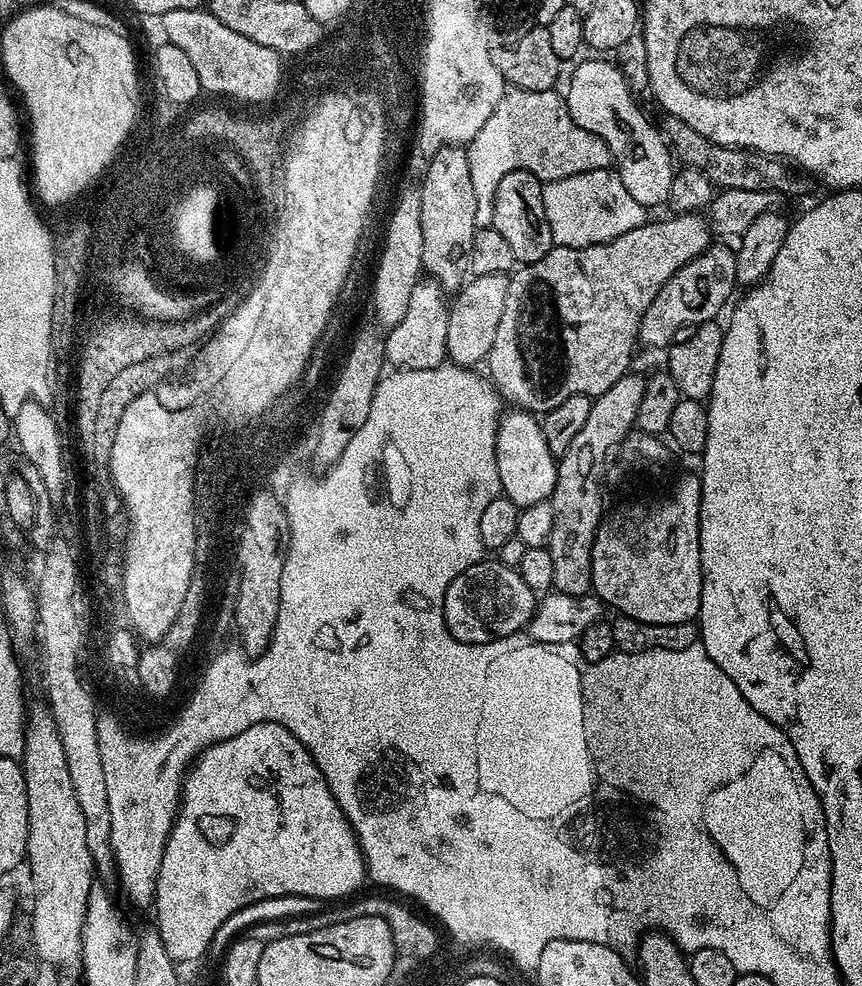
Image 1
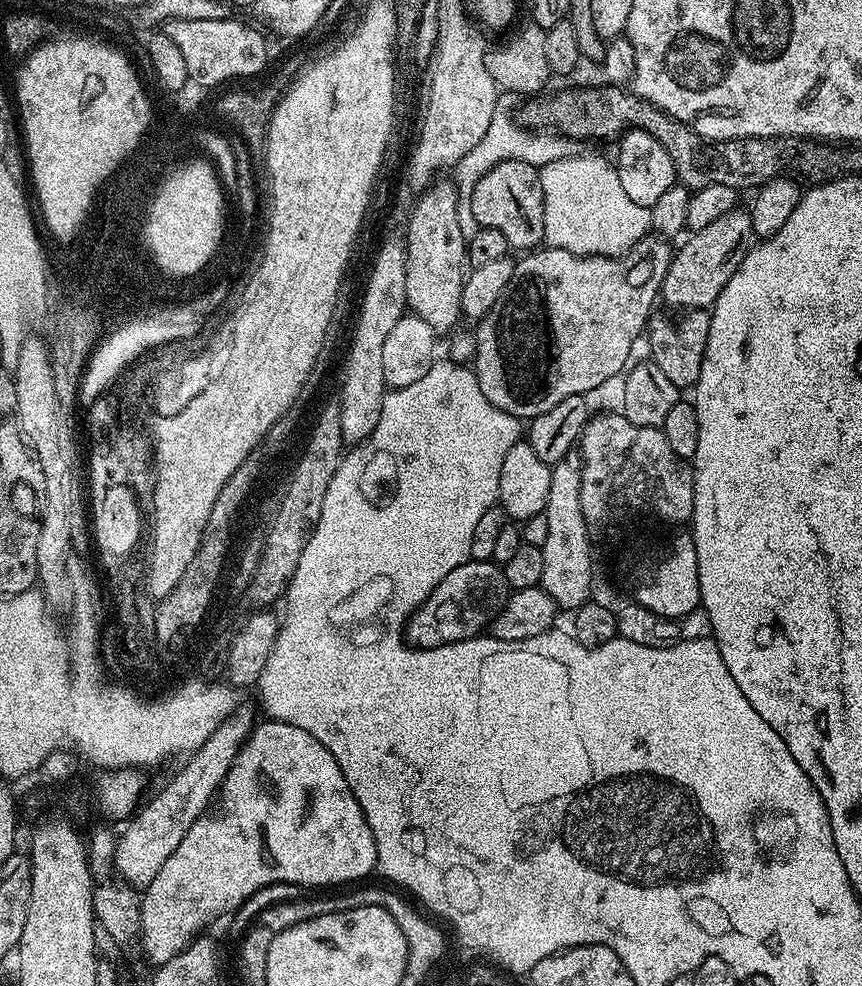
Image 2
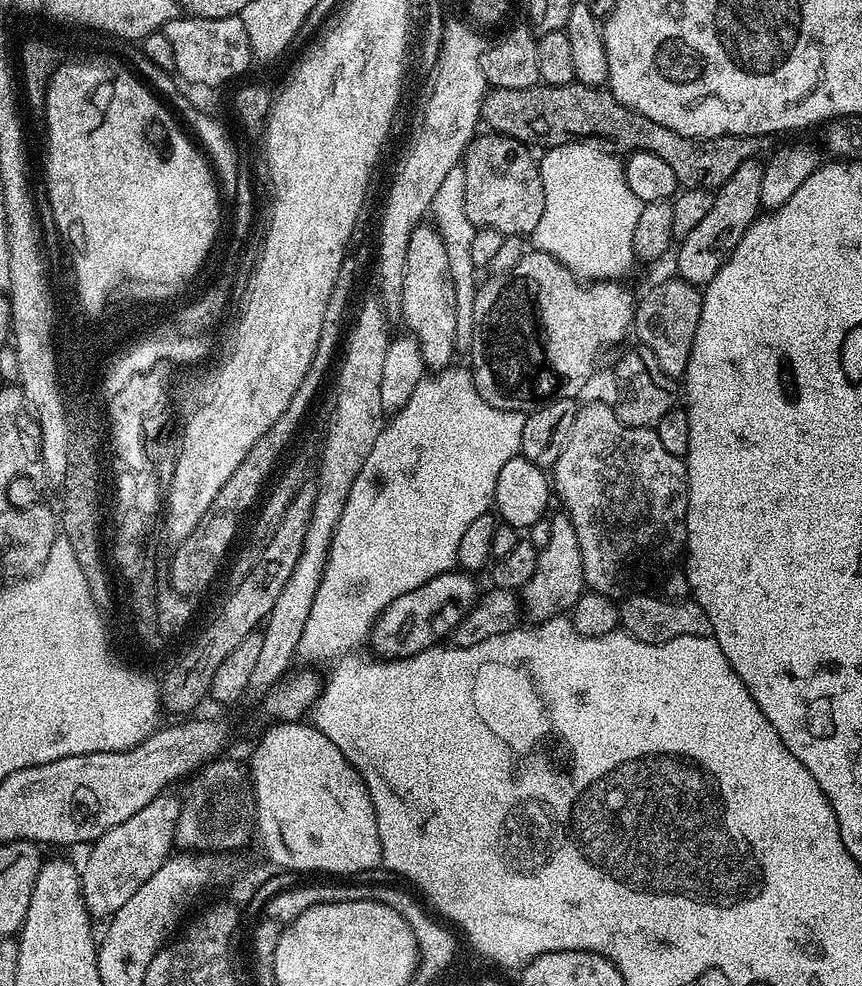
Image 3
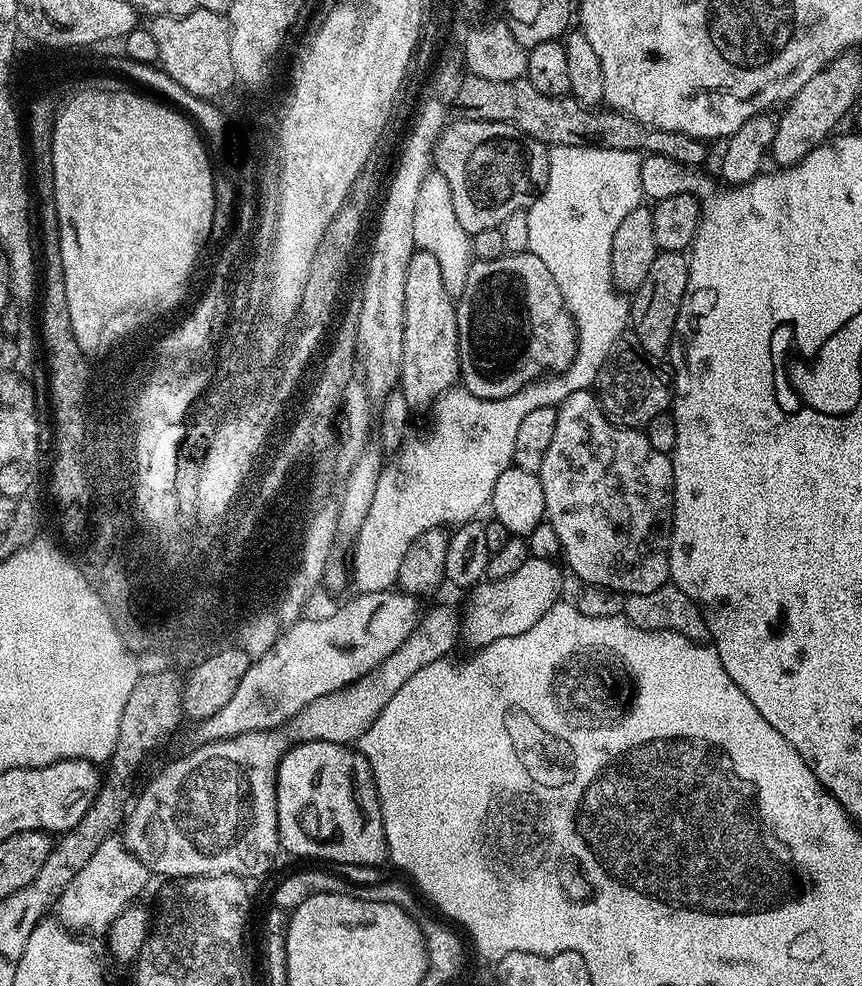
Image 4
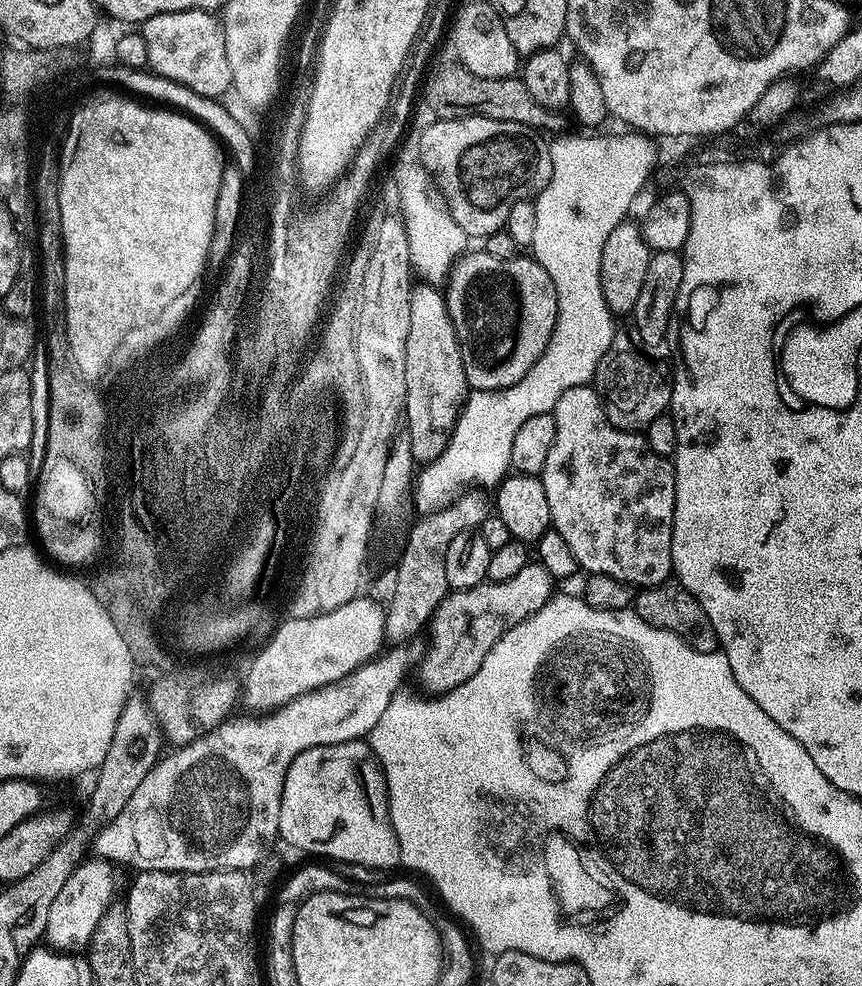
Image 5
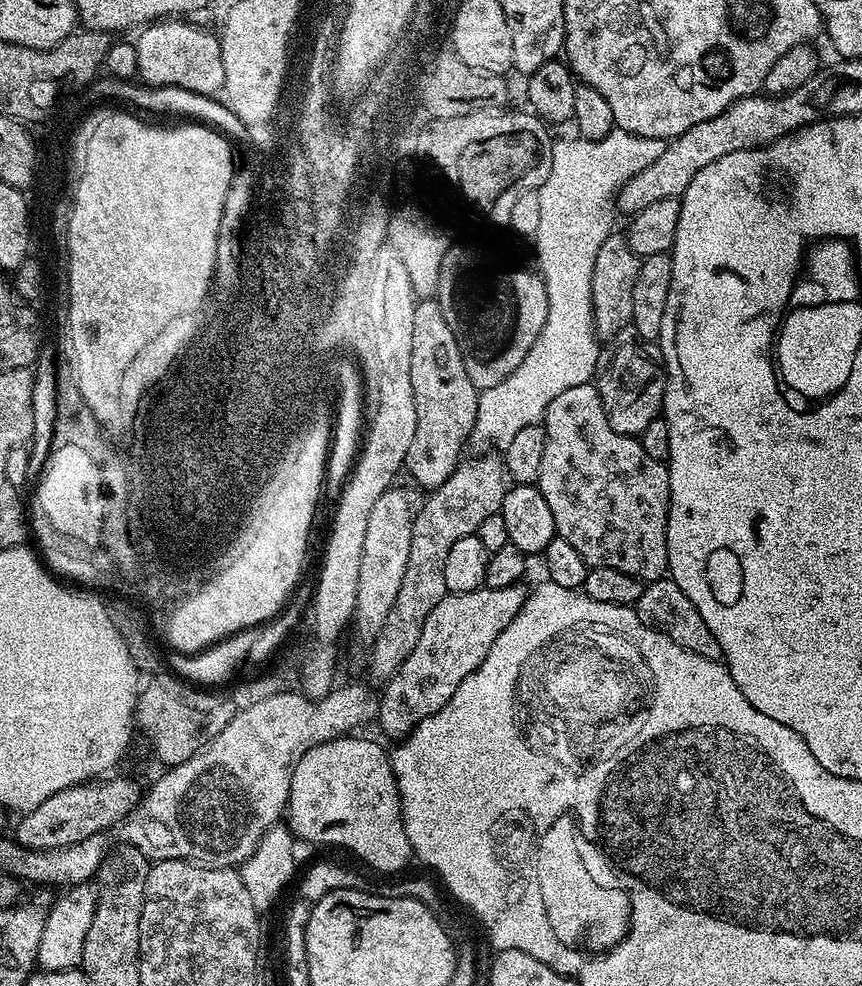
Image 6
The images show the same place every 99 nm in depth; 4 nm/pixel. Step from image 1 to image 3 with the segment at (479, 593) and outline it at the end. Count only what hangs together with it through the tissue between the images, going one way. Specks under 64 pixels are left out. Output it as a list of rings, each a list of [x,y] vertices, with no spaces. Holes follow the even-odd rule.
[[[463,570],[443,572],[430,578],[430,582],[394,598],[372,626],[371,651],[377,657],[395,660],[397,657],[418,656],[437,647],[443,636],[444,639],[451,637],[458,622],[462,622],[462,618],[466,618],[468,611],[476,605],[478,591],[472,580],[475,579]]]

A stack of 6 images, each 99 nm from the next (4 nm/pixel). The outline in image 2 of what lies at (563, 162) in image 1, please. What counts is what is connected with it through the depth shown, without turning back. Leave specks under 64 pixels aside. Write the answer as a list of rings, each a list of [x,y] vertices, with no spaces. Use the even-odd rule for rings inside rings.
[[[500,110],[493,116],[490,126],[486,126],[486,134],[482,134],[482,142],[478,142],[478,146],[474,146],[474,150],[470,150],[470,154],[466,154],[460,159],[460,163],[455,169],[457,172],[454,180],[457,185],[471,186],[477,184],[498,162],[518,160],[527,164],[543,166],[573,155],[573,152],[573,141],[569,140],[567,136],[561,136],[552,130],[533,130],[520,122],[515,124],[504,113],[504,110]]]

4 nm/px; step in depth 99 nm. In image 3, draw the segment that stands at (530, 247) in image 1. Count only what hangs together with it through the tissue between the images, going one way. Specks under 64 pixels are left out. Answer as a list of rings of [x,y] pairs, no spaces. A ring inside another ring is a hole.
[[[499,134],[477,135],[468,143],[462,167],[466,182],[466,218],[476,228],[493,228],[521,238],[535,233],[544,209],[544,191],[537,157],[519,140]]]

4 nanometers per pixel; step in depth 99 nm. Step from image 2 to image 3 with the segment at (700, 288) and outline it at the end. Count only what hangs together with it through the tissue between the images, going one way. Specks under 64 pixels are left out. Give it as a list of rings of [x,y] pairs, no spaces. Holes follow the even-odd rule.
[[[759,159],[744,160],[738,170],[724,185],[715,189],[712,198],[712,209],[690,234],[686,234],[679,241],[680,253],[676,256],[676,268],[679,279],[689,280],[691,284],[703,286],[709,284],[718,274],[718,270],[730,258],[730,254],[742,242],[742,234],[761,215],[762,205],[760,195],[762,194],[762,174],[764,164]]]

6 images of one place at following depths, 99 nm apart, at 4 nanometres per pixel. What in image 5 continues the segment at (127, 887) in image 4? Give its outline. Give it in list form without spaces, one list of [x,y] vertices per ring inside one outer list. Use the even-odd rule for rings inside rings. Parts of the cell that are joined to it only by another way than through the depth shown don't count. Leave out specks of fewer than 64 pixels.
[[[88,858],[80,864],[78,870],[66,880],[61,893],[54,898],[47,918],[46,940],[53,949],[69,954],[87,949],[98,922],[109,913],[109,908],[118,886],[117,869],[111,861],[103,858]]]

